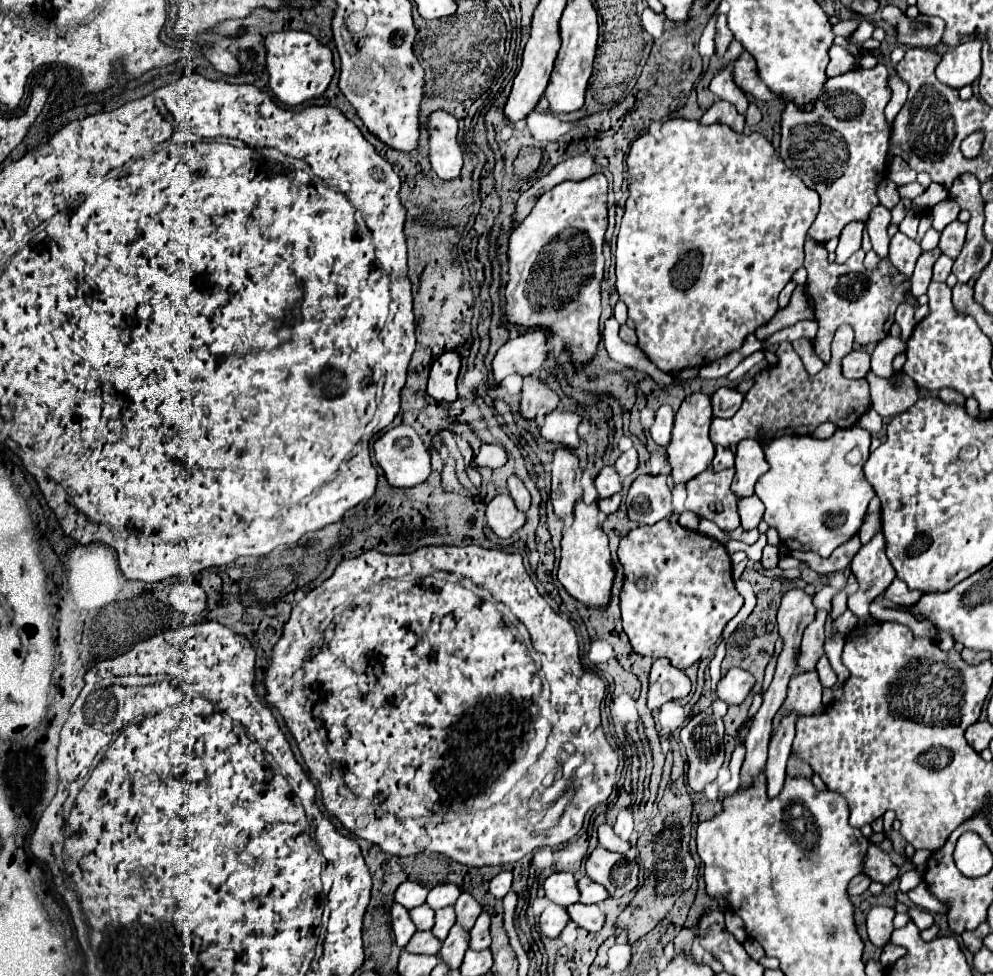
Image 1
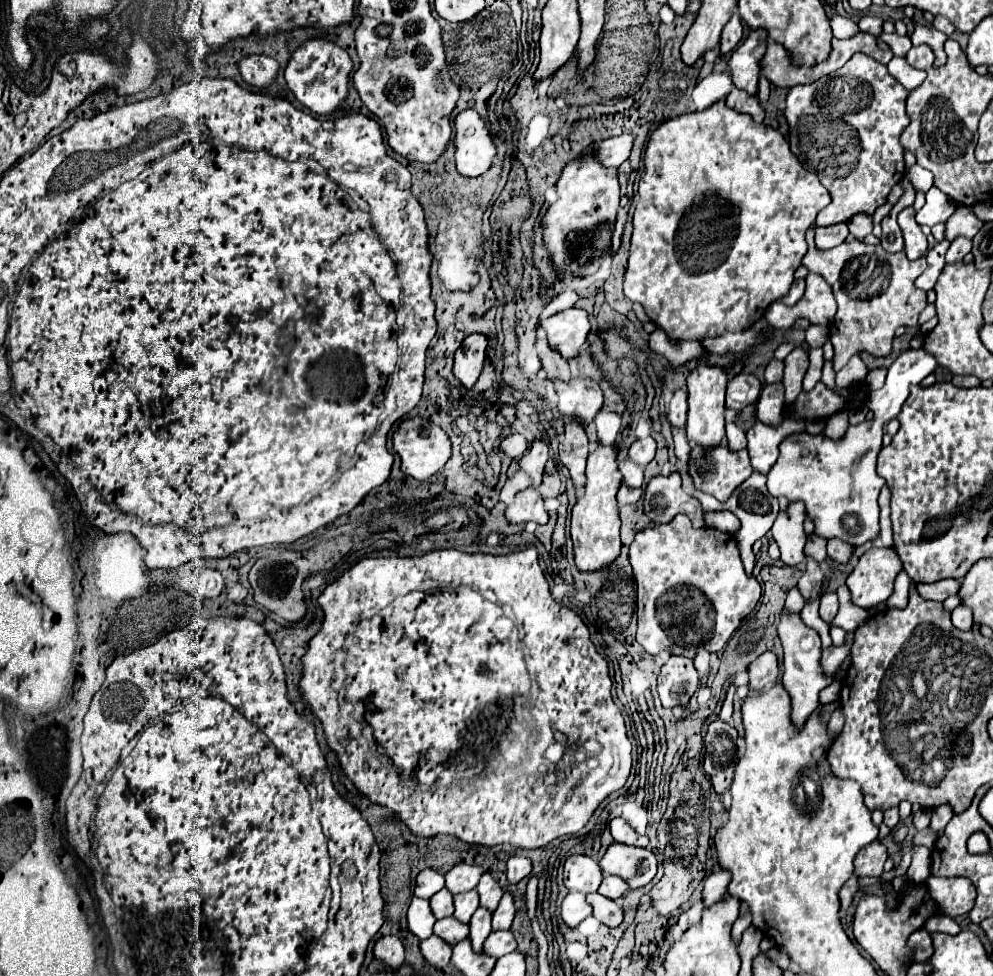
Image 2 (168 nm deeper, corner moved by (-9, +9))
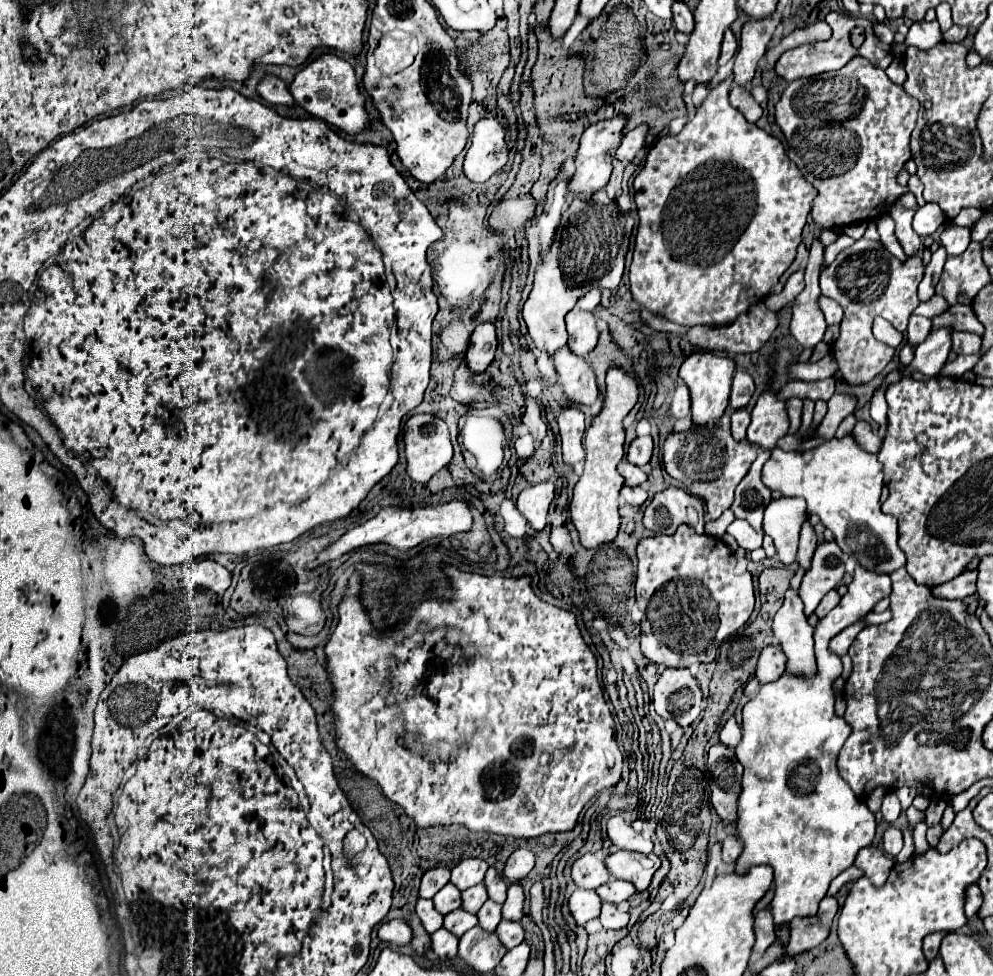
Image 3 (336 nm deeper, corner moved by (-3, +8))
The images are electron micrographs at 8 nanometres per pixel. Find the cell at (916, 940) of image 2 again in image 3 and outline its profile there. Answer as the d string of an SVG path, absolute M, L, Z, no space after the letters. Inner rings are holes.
M933 932L933 934L927 934L923 938L923 954L927 960L933 960L939 952L939 944L941 944L941 938L945 936L947 932Z

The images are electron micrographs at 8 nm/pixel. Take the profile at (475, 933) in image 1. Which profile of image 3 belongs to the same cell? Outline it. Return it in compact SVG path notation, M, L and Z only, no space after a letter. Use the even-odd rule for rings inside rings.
M511 884L507 900L503 904L503 920L521 920L523 914L523 890L519 884Z

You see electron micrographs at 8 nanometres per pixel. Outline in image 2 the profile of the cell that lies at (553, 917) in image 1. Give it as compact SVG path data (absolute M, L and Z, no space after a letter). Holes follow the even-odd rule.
M569 893L561 905L561 917L569 927L577 927L591 913L593 907L587 903L585 893Z

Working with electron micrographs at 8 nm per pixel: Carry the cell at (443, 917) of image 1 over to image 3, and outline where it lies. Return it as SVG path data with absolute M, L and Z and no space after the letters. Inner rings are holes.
M483 884L471 886L461 892L461 908L467 910L469 914L477 914L477 910L483 906L485 900L487 900L487 890Z

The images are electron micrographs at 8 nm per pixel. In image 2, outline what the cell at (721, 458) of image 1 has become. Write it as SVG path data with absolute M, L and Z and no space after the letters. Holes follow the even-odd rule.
M727 423L727 441L729 441L729 449L733 451L747 447L745 431L737 423Z

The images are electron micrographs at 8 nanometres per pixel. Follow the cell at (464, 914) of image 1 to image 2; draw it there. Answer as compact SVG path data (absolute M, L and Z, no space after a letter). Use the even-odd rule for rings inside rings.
M485 873L477 885L479 897L481 897L481 907L487 907L489 911L495 911L501 897L503 897L503 889L497 883L497 879L491 873Z

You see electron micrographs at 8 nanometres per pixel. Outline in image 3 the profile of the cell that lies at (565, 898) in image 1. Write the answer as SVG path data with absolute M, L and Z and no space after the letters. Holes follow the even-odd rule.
M585 854L573 862L571 878L577 888L593 890L593 888L605 884L611 878L611 874L607 872L603 860L599 860L595 854Z

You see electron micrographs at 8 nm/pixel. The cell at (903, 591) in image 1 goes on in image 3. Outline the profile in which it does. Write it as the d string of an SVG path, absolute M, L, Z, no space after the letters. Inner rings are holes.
M977 570L973 572L963 572L957 578L953 578L951 582L939 584L931 588L931 594L935 594L935 598L945 598L945 600L961 600L969 594L975 594L975 580L977 580Z

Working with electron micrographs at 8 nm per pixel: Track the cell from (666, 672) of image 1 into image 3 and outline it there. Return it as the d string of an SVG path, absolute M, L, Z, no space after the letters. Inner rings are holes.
M665 668L653 688L653 702L655 702L655 712L663 718L675 718L679 726L687 728L701 712L701 688L697 680L691 676L689 668Z

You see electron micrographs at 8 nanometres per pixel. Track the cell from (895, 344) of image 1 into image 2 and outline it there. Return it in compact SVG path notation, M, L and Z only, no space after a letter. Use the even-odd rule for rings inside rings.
M885 369L871 371L871 373L867 375L867 387L869 387L869 389L881 389L883 383L885 383L885 375L887 375Z

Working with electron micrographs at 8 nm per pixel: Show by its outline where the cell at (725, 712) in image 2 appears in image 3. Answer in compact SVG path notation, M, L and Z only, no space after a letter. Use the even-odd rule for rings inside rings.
M729 716L727 722L721 726L719 738L721 738L721 742L727 744L727 746L735 746L735 744L741 740L741 728L737 726L737 722L735 722L733 716Z

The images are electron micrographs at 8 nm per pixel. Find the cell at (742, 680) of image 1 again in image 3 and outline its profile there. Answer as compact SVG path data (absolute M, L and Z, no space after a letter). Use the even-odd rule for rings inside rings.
M767 646L763 648L759 662L757 662L757 670L755 676L759 680L759 684L767 684L767 682L775 682L781 674L785 672L785 654L779 646Z

